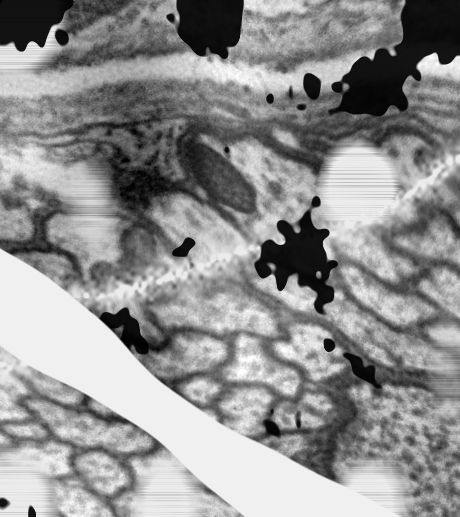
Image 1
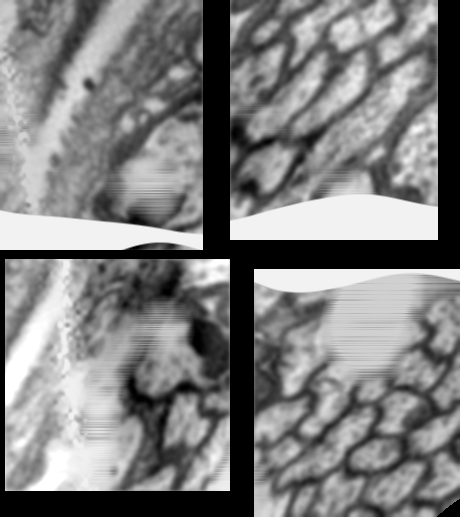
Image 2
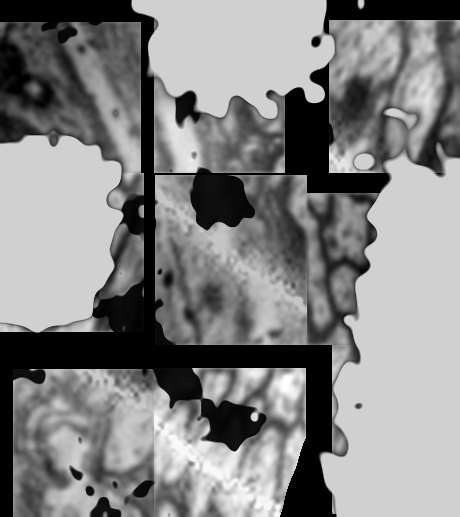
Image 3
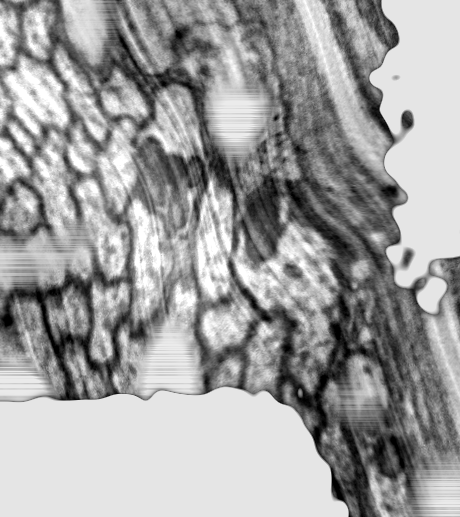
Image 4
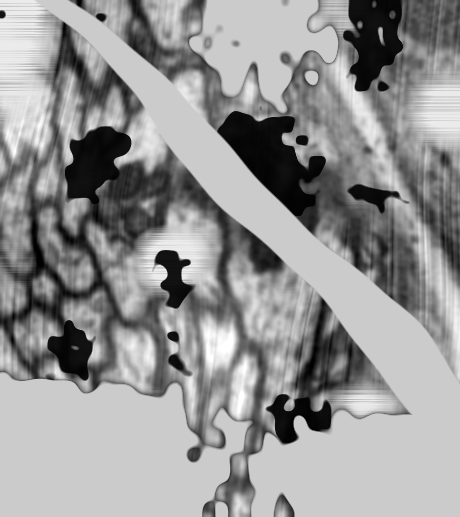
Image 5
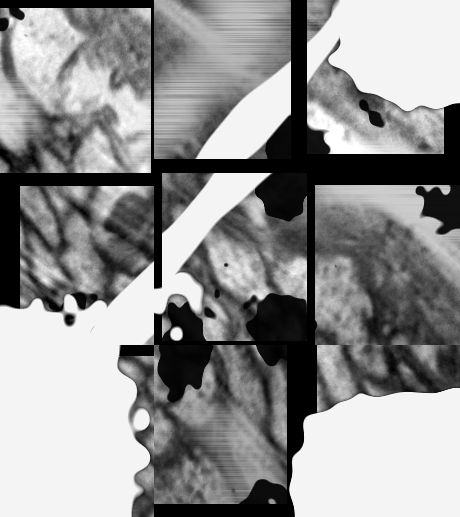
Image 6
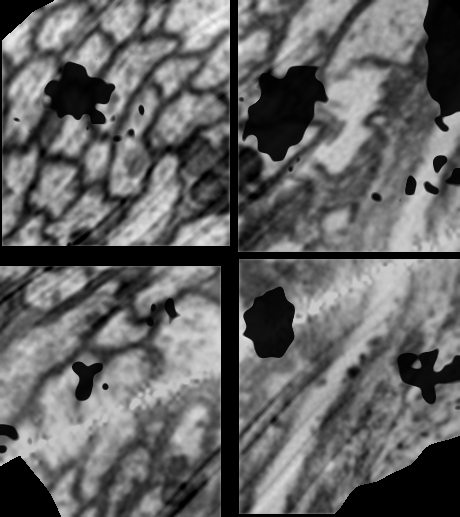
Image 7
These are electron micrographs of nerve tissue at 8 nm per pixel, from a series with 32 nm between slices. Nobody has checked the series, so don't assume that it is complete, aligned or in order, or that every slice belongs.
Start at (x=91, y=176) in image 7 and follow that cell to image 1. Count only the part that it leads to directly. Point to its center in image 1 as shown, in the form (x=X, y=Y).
(x=202, y=389)

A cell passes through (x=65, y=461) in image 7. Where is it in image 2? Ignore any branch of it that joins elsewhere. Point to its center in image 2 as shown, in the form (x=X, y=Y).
(x=359, y=26)

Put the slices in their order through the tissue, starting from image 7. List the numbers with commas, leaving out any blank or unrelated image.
7, 6, 3, 5, 2, 4, 1

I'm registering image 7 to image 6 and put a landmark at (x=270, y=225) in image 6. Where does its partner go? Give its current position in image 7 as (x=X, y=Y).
(x=271, y=264)

